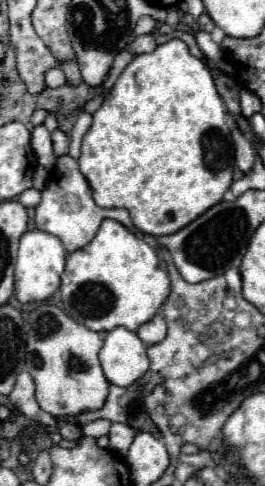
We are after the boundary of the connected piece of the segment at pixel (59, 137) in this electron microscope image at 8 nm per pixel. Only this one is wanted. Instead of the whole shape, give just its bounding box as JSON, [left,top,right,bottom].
[51,129,69,157]

